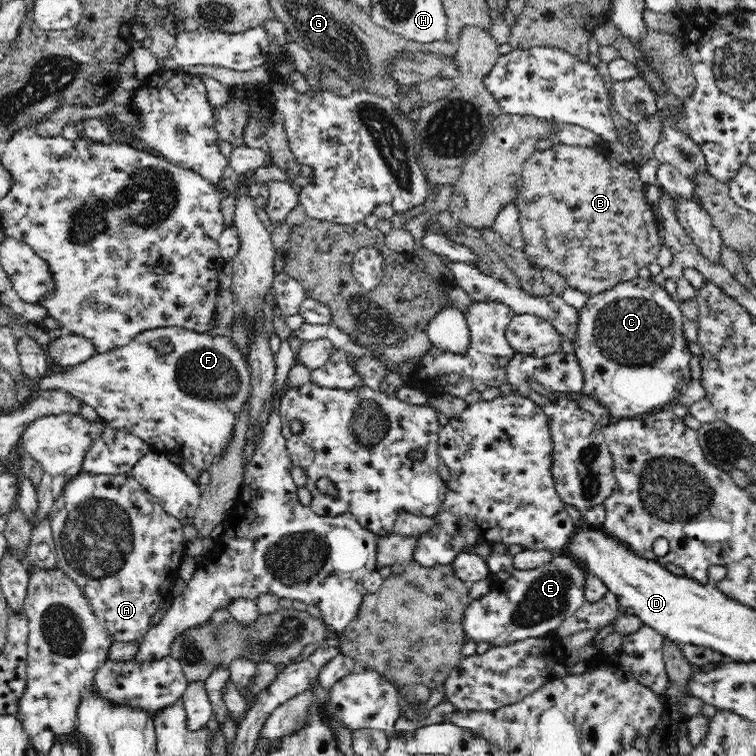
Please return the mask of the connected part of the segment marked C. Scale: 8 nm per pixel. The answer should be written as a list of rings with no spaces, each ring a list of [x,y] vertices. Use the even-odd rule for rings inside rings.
[[[654,278],[619,282],[611,289],[592,295],[588,302],[579,309],[577,324],[578,335],[572,342],[574,352],[579,359],[584,384],[577,393],[556,393],[558,399],[565,397],[572,401],[582,396],[593,396],[606,410],[609,416],[618,419],[632,419],[638,414],[652,413],[662,409],[664,404],[676,400],[686,384],[690,382],[690,357],[688,342],[682,331],[682,313],[678,307],[679,300],[671,297],[669,292]]]

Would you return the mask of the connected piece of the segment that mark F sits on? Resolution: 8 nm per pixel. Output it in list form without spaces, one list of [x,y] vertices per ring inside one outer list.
[[[177,326],[160,327],[145,330],[132,342],[102,354],[96,353],[72,368],[52,367],[49,376],[44,374],[32,379],[40,379],[38,390],[58,389],[72,394],[92,406],[108,426],[140,437],[152,451],[178,452],[203,473],[224,454],[240,409],[251,394],[249,363],[235,344],[236,341],[225,336],[212,337]]]

